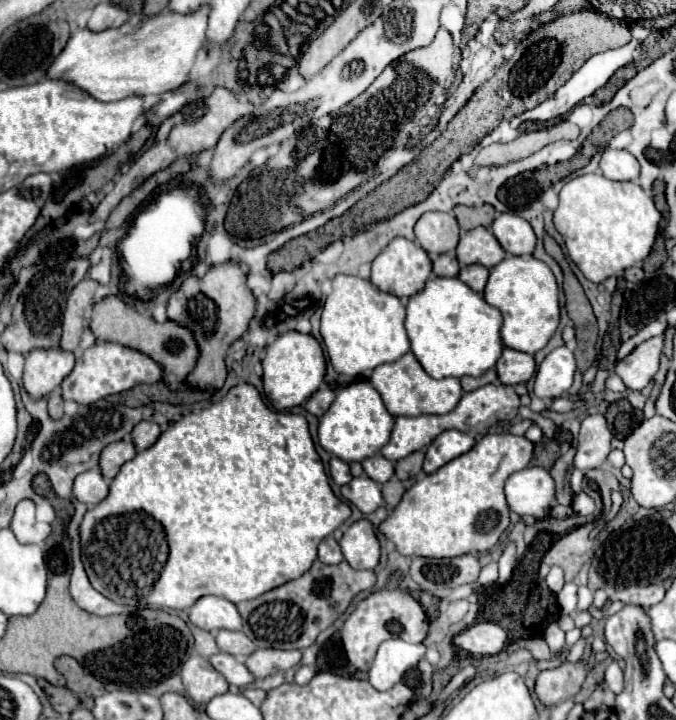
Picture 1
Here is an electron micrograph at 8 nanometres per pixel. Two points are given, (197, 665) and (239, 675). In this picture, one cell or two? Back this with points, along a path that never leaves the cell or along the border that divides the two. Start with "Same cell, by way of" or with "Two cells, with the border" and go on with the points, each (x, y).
Two cells, with the border (208, 659), (211, 662), (211, 666), (217, 672), (220, 672), (232, 687)

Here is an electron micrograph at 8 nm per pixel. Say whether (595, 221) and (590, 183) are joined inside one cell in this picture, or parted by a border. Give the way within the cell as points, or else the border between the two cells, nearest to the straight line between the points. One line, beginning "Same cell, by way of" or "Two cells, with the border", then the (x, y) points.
Same cell, by way of (590, 202)

